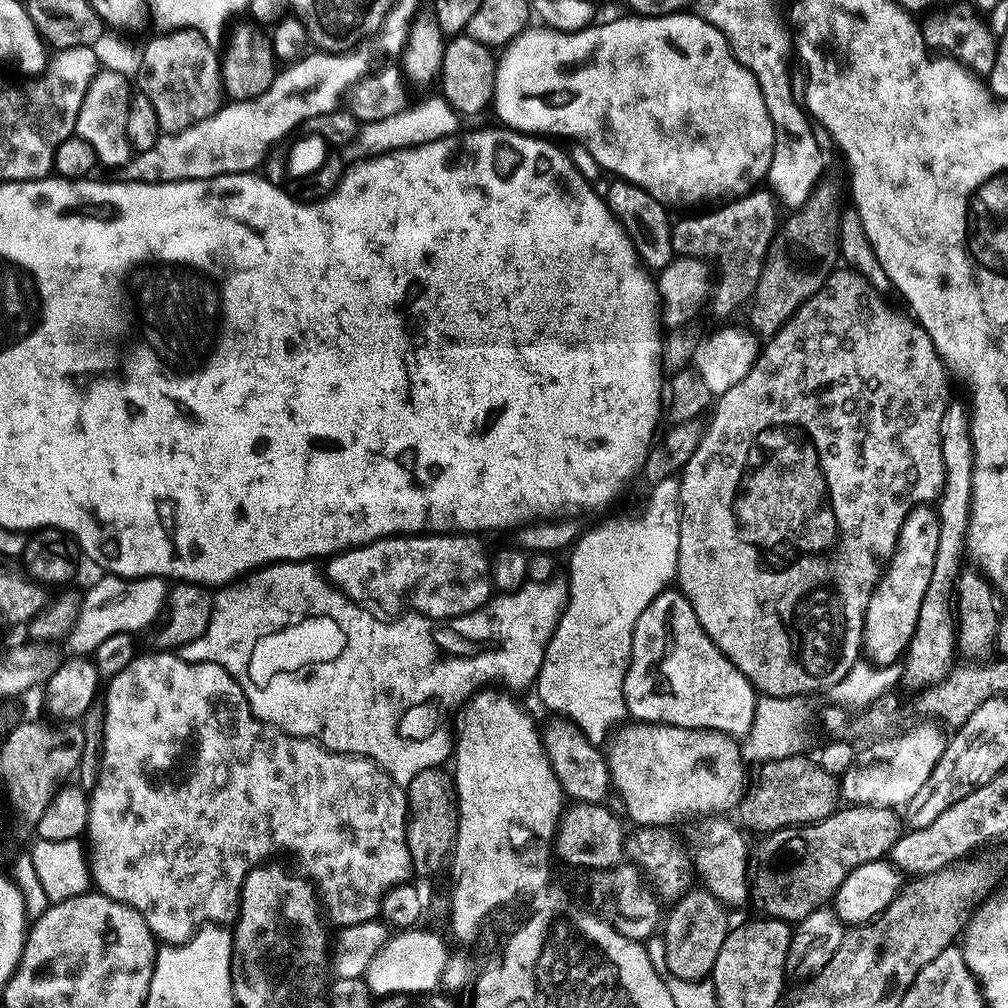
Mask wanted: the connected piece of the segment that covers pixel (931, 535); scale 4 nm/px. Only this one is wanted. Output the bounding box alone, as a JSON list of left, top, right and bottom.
[862,506,940,665]

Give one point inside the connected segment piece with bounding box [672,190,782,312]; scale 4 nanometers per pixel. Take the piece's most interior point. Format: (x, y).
(737, 235)

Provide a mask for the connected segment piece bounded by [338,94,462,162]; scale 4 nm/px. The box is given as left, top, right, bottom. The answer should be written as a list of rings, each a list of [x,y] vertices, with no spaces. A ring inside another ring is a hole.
[[[435,94],[429,100],[415,104],[402,109],[398,114],[390,114],[390,118],[378,118],[378,122],[360,124],[356,129],[356,137],[339,149],[338,155],[341,161],[369,160],[387,152],[397,152],[403,148],[413,148],[422,146],[426,142],[434,142],[438,138],[455,136],[461,131],[462,116],[444,100],[442,95]]]

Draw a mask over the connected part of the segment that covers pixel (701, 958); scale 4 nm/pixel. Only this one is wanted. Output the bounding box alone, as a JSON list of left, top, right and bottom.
[666,890,730,982]

